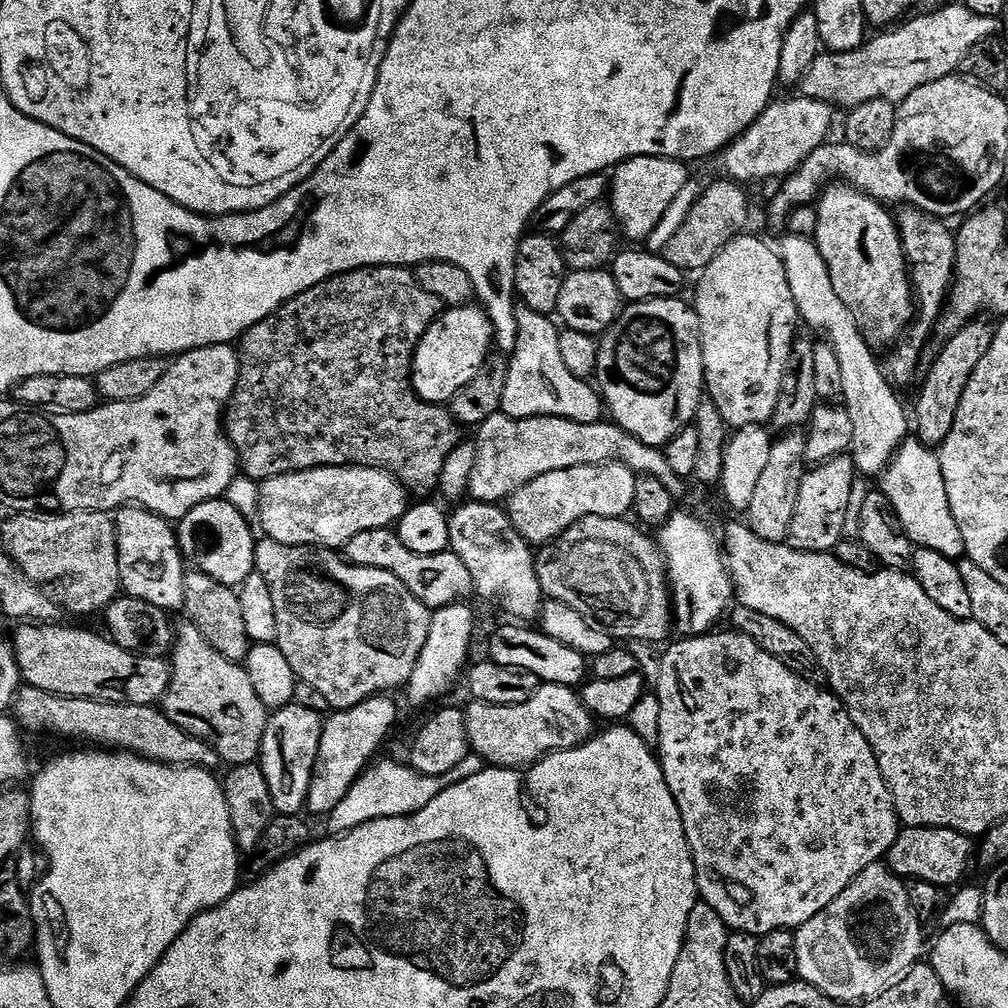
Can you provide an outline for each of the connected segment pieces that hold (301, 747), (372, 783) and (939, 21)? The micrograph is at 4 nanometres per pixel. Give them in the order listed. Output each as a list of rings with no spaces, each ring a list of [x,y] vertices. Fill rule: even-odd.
[[[295,702],[277,708],[269,715],[258,763],[266,774],[270,798],[274,798],[274,806],[281,816],[299,816],[305,811],[323,729],[321,713],[306,710],[306,706]]]
[[[470,754],[465,760],[458,762],[454,770],[441,776],[427,776],[414,771],[407,763],[395,764],[392,760],[382,760],[373,763],[362,773],[354,782],[354,786],[350,786],[350,794],[346,794],[346,798],[342,798],[342,802],[338,802],[338,806],[334,806],[334,810],[328,813],[326,823],[332,831],[329,833],[352,832],[358,826],[374,822],[378,818],[398,818],[414,814],[422,810],[422,806],[430,806],[430,802],[434,802],[434,798],[438,798],[442,790],[484,771],[486,767],[482,757]]]
[[[963,2],[948,4],[937,12],[926,13],[925,16],[915,16],[905,19],[903,23],[891,30],[873,35],[862,47],[853,52],[827,50],[821,52],[814,66],[810,66],[810,70],[806,70],[806,74],[801,78],[798,85],[799,95],[811,100],[821,100],[837,109],[844,108],[843,110],[851,110],[862,106],[862,102],[875,100],[889,100],[899,106],[906,98],[910,98],[910,94],[914,94],[914,90],[922,90],[922,86],[930,86],[930,82],[938,82],[947,76],[957,75],[964,67],[966,54],[970,54],[974,46],[993,39],[1001,23],[995,16],[974,14],[974,10],[970,10]]]

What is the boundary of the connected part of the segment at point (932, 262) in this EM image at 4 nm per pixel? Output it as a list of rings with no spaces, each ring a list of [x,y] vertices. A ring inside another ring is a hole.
[[[904,206],[895,213],[896,226],[900,230],[900,241],[904,255],[910,265],[910,279],[914,289],[914,323],[906,338],[891,349],[892,357],[886,360],[886,375],[893,385],[908,384],[920,368],[920,355],[924,352],[924,343],[933,339],[934,329],[944,306],[948,303],[948,294],[956,278],[956,237],[953,229],[948,229],[943,219],[926,214],[911,206]]]

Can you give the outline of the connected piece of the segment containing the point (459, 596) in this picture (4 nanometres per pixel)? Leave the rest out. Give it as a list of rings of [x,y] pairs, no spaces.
[[[392,528],[362,530],[362,534],[350,538],[342,552],[352,564],[394,574],[394,578],[398,578],[398,582],[402,582],[402,586],[414,594],[414,598],[433,610],[467,601],[467,596],[474,592],[470,570],[466,570],[466,565],[462,563],[462,558],[458,558],[458,554],[450,550],[438,554],[414,554],[414,550],[402,542],[399,531]]]

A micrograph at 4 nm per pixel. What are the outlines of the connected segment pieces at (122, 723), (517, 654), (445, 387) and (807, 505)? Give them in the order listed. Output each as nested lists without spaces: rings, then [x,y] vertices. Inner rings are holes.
[[[24,686],[16,693],[14,719],[25,733],[45,732],[48,736],[61,736],[64,740],[93,740],[96,743],[93,745],[135,752],[146,760],[177,768],[216,770],[222,764],[220,756],[210,745],[174,726],[163,710],[151,704],[134,706],[90,698],[55,696],[46,690]]]
[[[504,622],[500,629],[488,640],[487,659],[498,666],[510,666],[518,670],[532,672],[546,684],[561,684],[567,688],[576,688],[585,683],[590,672],[590,664],[578,650],[570,650],[570,646],[562,646],[562,642],[554,642],[545,632],[521,626],[516,622]]]
[[[480,306],[448,308],[428,327],[412,359],[412,388],[428,404],[447,405],[482,370],[494,348],[494,333],[487,312]]]
[[[851,455],[835,456],[825,464],[805,471],[798,490],[798,506],[794,506],[794,522],[790,522],[787,543],[799,552],[832,552],[844,539],[846,510],[850,506],[850,490],[858,479],[856,463]]]

